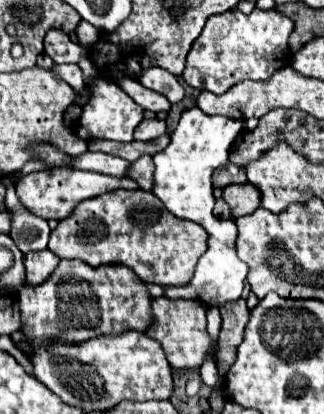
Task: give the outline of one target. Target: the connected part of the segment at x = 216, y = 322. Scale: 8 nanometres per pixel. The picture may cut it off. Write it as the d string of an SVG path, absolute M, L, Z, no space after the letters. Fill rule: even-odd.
M209 307L207 309L207 331L214 341L214 347L217 345L220 329L221 329L221 314L217 307Z

